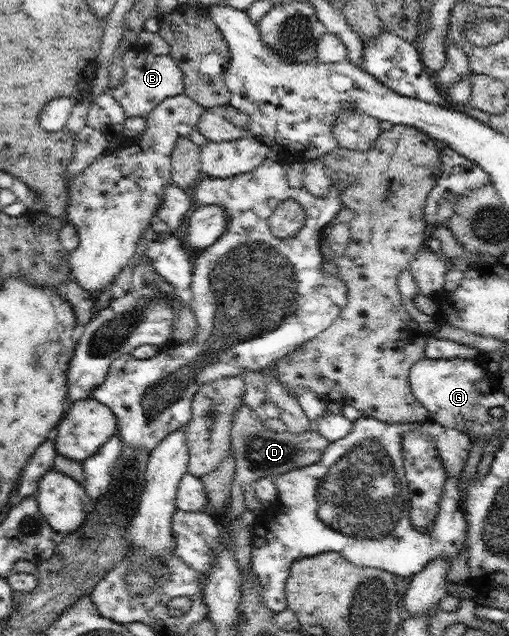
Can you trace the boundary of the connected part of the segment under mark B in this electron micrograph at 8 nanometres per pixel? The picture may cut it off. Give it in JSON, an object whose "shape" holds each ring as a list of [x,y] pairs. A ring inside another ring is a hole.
{"shape":[[[129,48],[122,53],[122,68],[124,79],[120,85],[110,88],[109,91],[122,106],[127,118],[145,117],[166,98],[185,92],[182,69],[169,54],[156,56],[148,50],[135,51],[134,48]]]}

